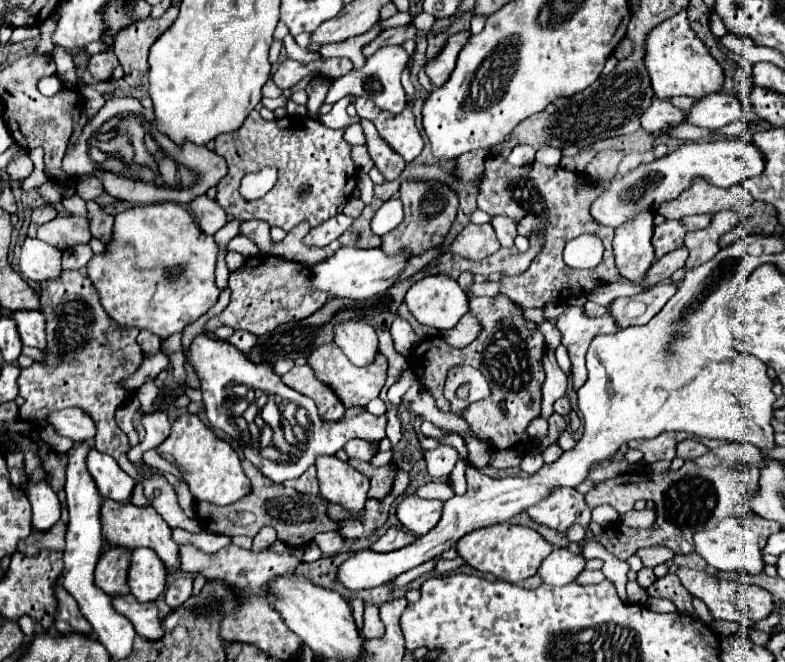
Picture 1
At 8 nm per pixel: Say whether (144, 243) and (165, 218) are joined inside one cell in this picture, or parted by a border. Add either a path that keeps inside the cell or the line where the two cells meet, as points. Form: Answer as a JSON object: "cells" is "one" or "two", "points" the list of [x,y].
{"cells":"one","points":[[158,234]]}

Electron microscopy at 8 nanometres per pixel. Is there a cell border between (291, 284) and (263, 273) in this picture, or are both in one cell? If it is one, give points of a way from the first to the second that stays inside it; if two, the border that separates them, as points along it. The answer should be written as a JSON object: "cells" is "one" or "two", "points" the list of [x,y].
{"cells":"one","points":[[279,274]]}

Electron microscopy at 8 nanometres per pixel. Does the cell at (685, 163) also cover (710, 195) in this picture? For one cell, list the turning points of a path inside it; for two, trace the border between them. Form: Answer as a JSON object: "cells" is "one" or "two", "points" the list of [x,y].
{"cells":"two","points":[[665,202],[676,198],[686,187],[691,185],[695,178],[703,178],[709,184],[719,188],[730,188],[735,184],[743,183]]}

